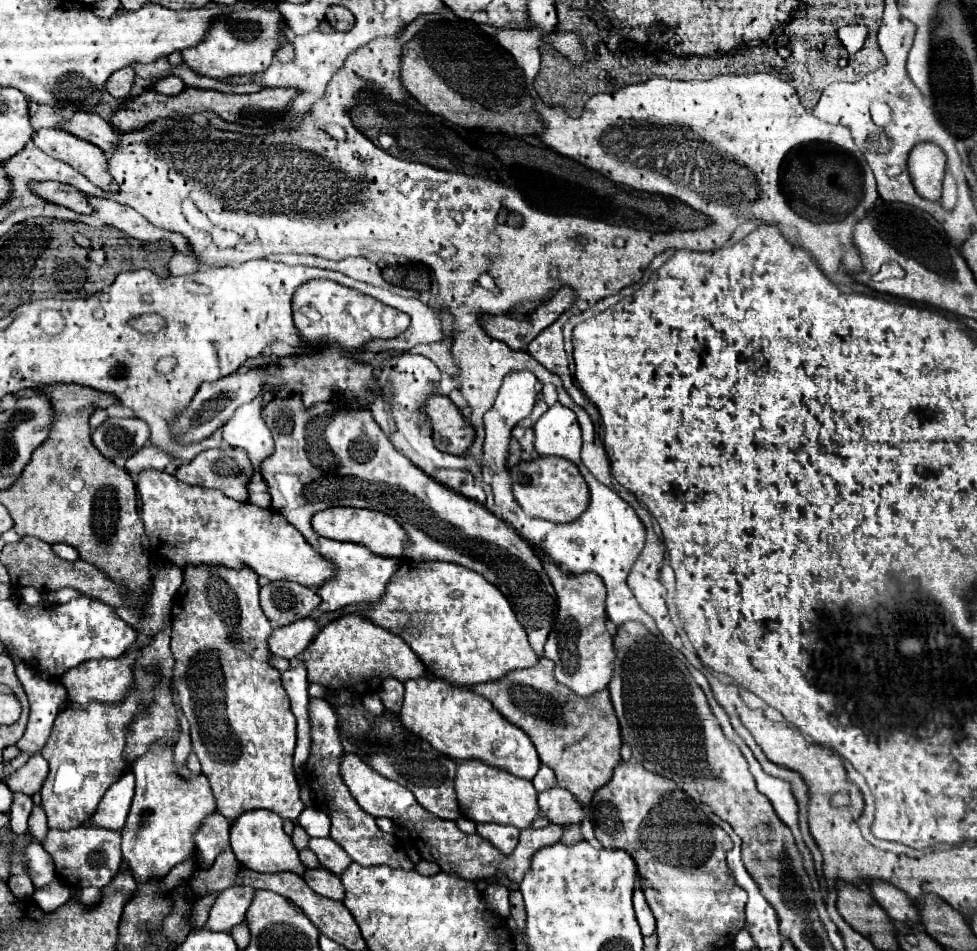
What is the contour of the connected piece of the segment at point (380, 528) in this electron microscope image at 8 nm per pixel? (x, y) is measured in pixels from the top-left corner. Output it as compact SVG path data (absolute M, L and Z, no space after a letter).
M334 506L334 508L328 508L328 510L322 510L322 512L314 514L312 528L314 528L316 534L320 534L324 538L338 540L338 542L362 544L370 552L374 552L378 556L384 556L384 558L402 558L404 550L410 544L408 534L404 532L404 528L394 518L390 518L390 516L386 516L384 512L378 512L378 510L360 510L360 508Z

